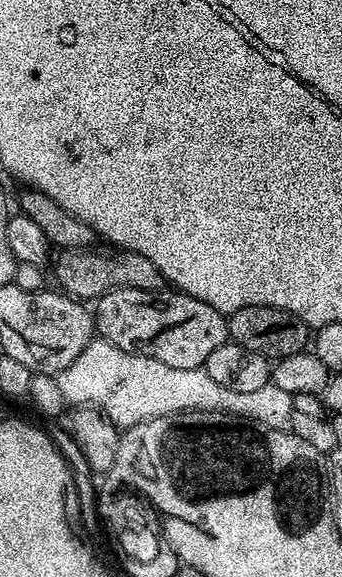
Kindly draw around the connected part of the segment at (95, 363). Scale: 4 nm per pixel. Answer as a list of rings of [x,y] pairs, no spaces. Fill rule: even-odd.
[[[95,337],[86,349],[71,365],[57,375],[61,396],[67,405],[76,403],[76,408],[96,408],[107,416],[119,429],[135,427],[146,419],[156,419],[166,415],[179,415],[183,411],[220,411],[230,415],[240,415],[246,419],[257,421],[260,427],[268,427],[274,431],[286,431],[292,426],[291,418],[296,418],[294,397],[285,393],[285,389],[277,389],[273,382],[266,383],[261,389],[252,389],[249,393],[236,393],[234,389],[225,389],[225,385],[217,385],[213,377],[203,367],[193,369],[173,369],[173,365],[161,365],[154,357],[134,355],[131,351],[117,349],[105,338]]]

